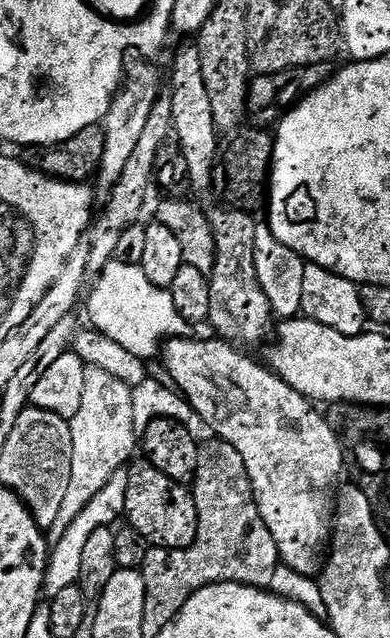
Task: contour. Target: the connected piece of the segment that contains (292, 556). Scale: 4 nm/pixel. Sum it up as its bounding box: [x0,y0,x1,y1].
[163,337,343,577]

